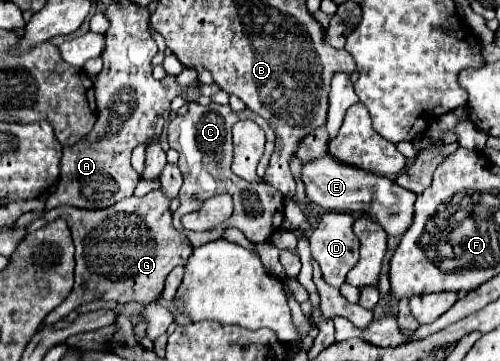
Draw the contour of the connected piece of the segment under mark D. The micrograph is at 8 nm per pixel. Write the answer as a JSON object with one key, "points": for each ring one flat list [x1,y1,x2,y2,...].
{"points":[[329,212,329,214,321,216,319,226,309,236,311,254,319,262,325,282,331,284,331,286,335,286,335,288,339,288,341,284,345,284,347,272,359,260,359,238,353,234,351,226,353,226,353,216,351,214,333,214,333,212]]}

